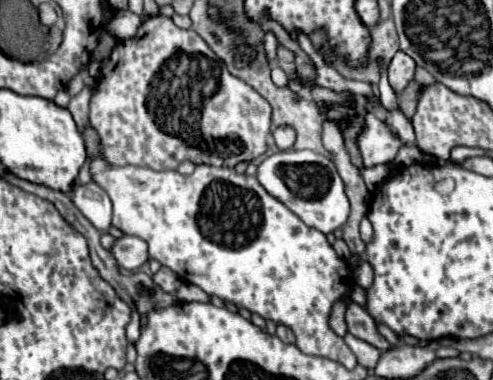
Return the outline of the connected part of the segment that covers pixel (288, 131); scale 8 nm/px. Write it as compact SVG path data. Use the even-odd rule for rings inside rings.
M280 126L280 128L276 128L272 136L274 136L274 142L276 142L276 146L278 146L280 150L290 150L292 144L294 144L294 140L296 140L296 134L294 134L294 130L292 130L290 126Z

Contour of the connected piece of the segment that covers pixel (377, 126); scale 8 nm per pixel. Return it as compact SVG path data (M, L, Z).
M370 112L366 114L366 128L358 136L358 148L362 154L364 168L374 168L378 164L392 162L402 142L394 136L394 132Z

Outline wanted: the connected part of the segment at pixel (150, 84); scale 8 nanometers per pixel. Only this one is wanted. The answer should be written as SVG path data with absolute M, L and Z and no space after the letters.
M160 14L146 18L138 34L122 40L112 56L102 62L98 86L90 98L90 124L100 136L102 158L112 166L132 164L152 170L176 170L184 160L210 166L252 162L266 152L270 114L270 104L246 82L234 78L194 30L182 30Z

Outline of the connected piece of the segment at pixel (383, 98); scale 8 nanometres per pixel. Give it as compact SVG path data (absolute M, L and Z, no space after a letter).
M382 72L382 78L380 78L380 102L382 106L392 112L398 108L398 94L392 90L392 86L388 84L388 78L386 78L386 72Z

